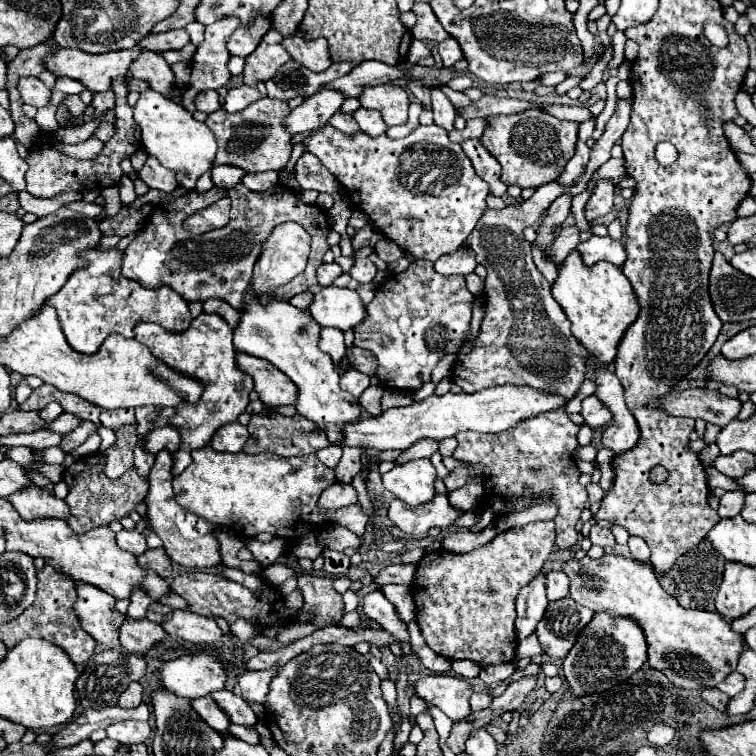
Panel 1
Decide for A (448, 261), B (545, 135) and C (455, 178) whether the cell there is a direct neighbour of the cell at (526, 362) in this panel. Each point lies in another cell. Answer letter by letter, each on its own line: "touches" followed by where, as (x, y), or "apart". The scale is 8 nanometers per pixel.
A: touches (473, 251)
B: touches (545, 184)
C: touches (474, 226)

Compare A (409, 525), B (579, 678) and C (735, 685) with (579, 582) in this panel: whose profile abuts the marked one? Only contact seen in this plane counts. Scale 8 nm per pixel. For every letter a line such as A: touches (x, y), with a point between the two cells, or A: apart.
A: apart
B: touches (636, 622)
C: touches (725, 678)

